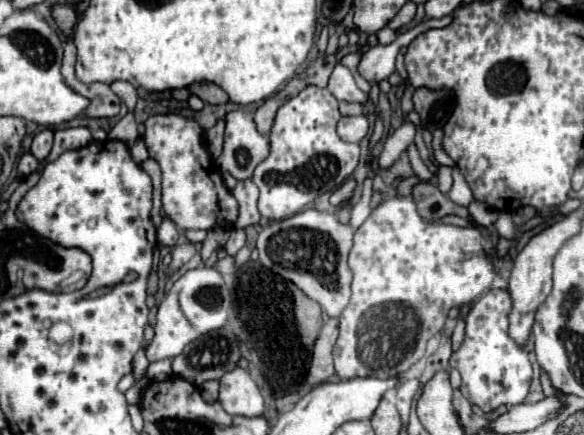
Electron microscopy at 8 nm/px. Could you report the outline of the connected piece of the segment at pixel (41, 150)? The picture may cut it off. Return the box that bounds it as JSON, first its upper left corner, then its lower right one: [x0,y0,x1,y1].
[30,130,54,160]

